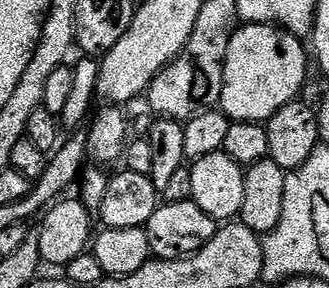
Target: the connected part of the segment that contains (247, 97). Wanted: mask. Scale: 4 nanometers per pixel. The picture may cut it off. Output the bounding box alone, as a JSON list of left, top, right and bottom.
[220,23,308,124]

